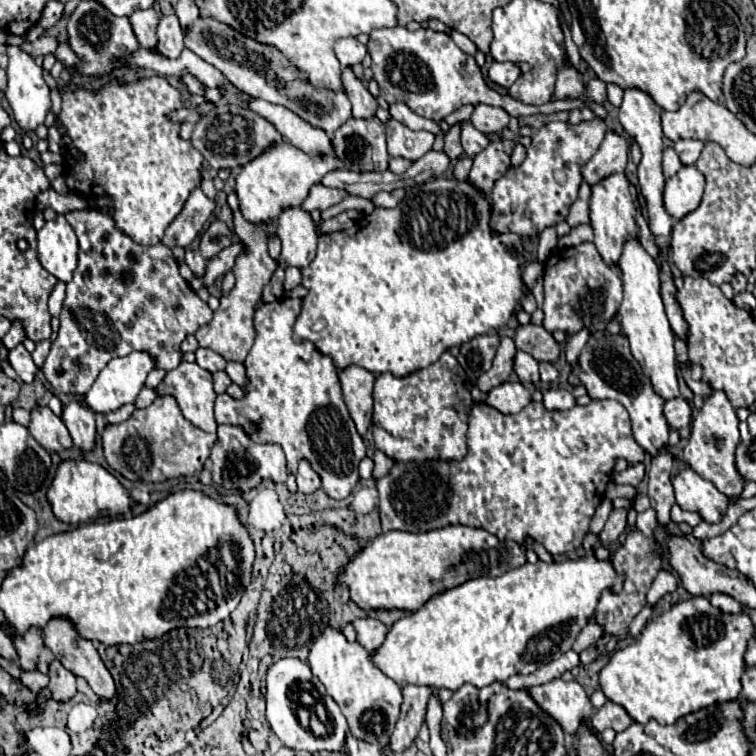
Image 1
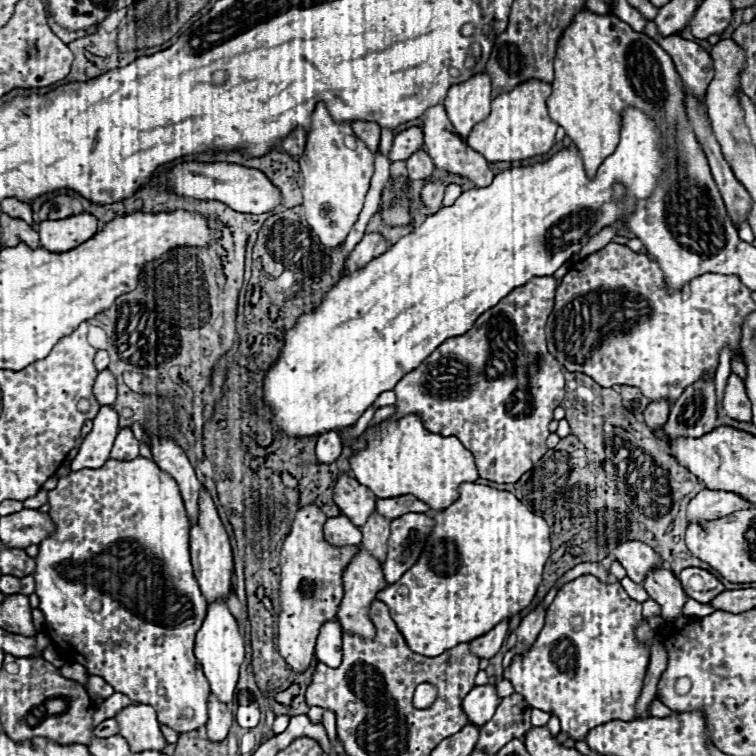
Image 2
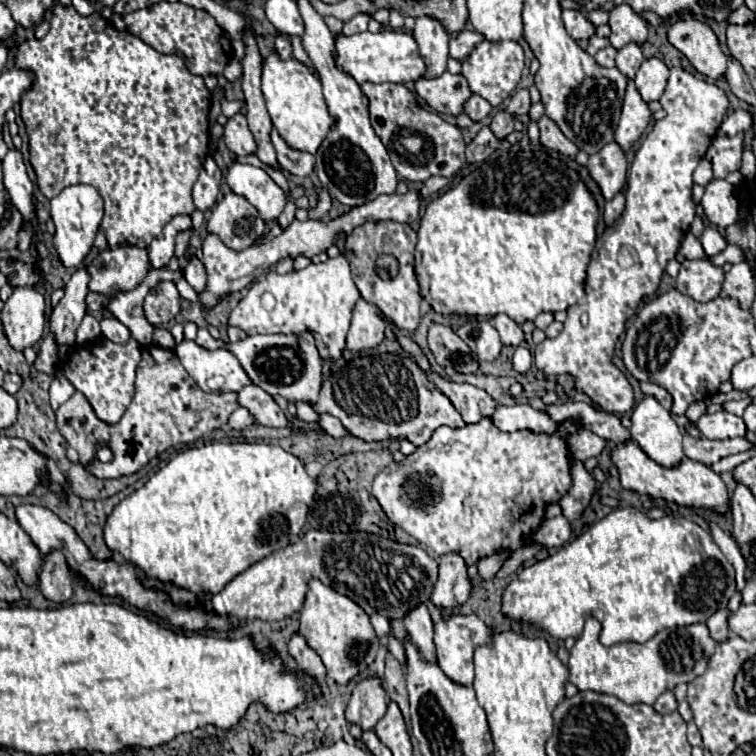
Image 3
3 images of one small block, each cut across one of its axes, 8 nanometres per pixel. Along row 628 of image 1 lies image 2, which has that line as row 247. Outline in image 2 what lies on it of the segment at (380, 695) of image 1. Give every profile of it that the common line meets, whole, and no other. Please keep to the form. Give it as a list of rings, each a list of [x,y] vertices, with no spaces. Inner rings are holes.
[[[322,102],[316,104],[312,114],[312,128],[306,140],[304,154],[300,156],[300,172],[304,176],[304,208],[310,228],[316,232],[326,250],[342,246],[348,232],[354,228],[358,214],[364,206],[364,196],[370,188],[374,174],[374,154],[358,140],[354,150],[346,148],[344,138],[352,136],[350,124],[336,124]]]

